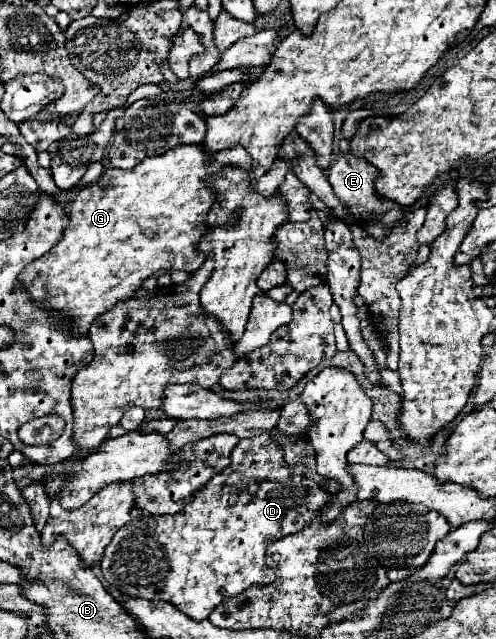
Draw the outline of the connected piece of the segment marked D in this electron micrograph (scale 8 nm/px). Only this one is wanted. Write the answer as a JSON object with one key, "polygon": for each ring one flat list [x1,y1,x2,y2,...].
{"polygon":[[261,433,251,439,241,439,231,455,231,465,217,473,205,487,195,493,193,503,185,505,175,515,151,515,133,519,123,525,105,547,101,573,107,583,123,595,143,597,151,601,169,601,195,621,203,621,227,597,243,593,251,585,269,585,275,573,265,565,265,549,271,541,289,533,301,531,329,501,329,493,321,485,303,477,301,469,289,467,283,461,283,451]]}

